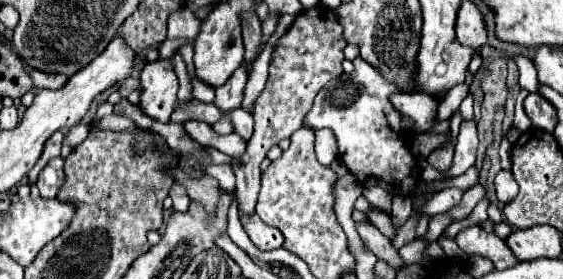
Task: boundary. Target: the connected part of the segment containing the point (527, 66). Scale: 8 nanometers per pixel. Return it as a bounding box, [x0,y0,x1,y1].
[513,54,539,92]

